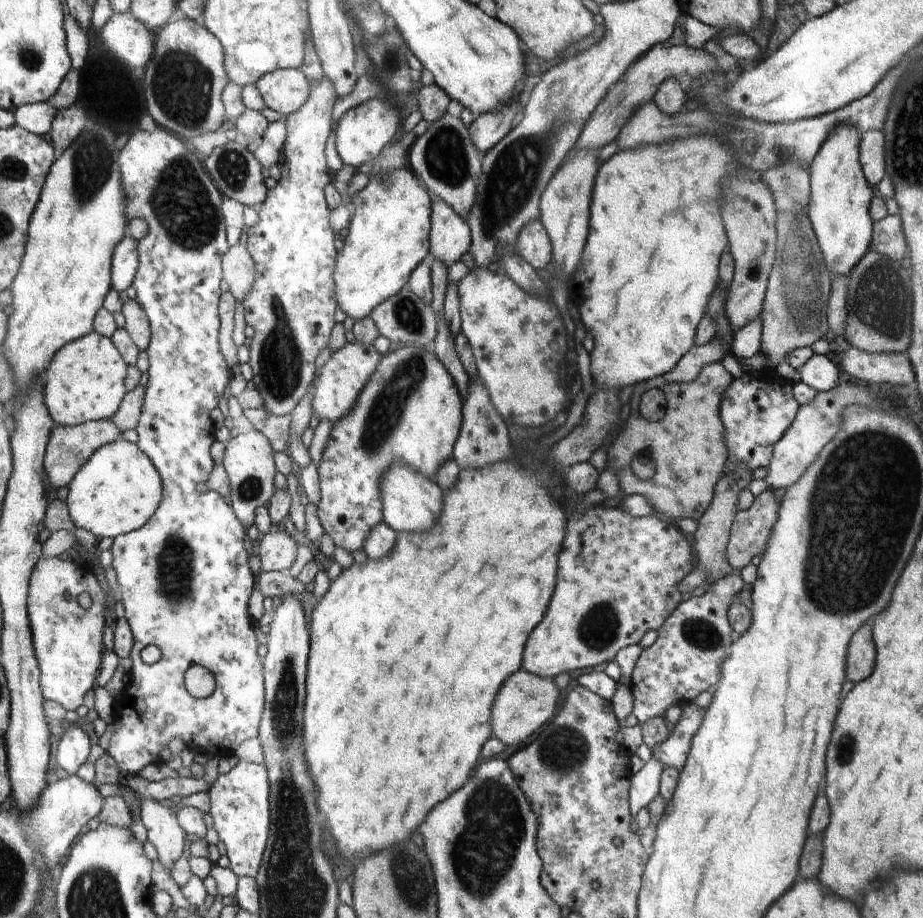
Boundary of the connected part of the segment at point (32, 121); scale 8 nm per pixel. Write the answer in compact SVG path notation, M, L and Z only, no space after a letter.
M44 101L17 107L13 113L16 125L38 136L44 136L50 132L56 111L48 101Z

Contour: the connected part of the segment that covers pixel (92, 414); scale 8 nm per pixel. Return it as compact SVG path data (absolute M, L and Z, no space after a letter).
M92 331L81 339L66 343L52 357L42 380L46 408L49 409L50 416L54 416L54 422L64 426L111 419L116 414L124 396L124 378L126 378L126 363L121 351L111 338L100 336Z

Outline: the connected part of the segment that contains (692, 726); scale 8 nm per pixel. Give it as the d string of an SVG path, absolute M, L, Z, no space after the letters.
M694 702L682 706L679 721L673 732L662 744L650 748L652 757L664 767L674 767L680 771L690 752L693 736L703 720L703 710Z

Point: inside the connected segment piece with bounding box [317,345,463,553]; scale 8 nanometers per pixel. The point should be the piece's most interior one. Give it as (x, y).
(410, 411)

